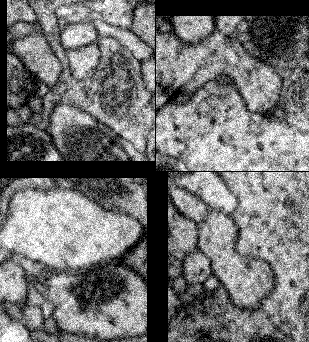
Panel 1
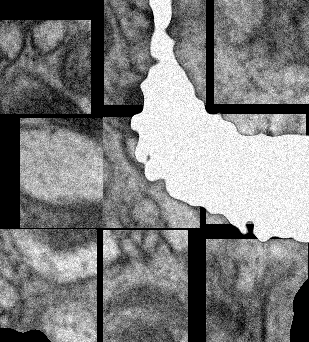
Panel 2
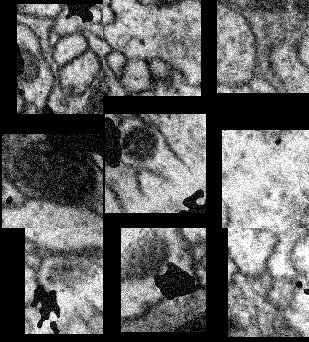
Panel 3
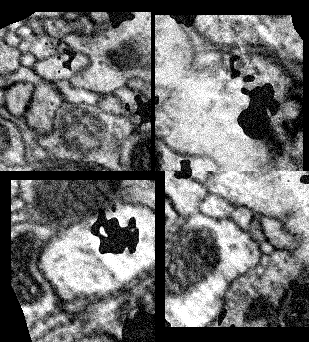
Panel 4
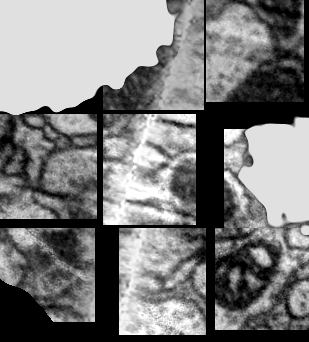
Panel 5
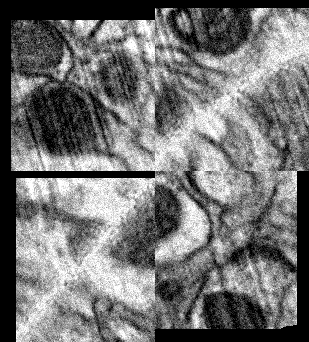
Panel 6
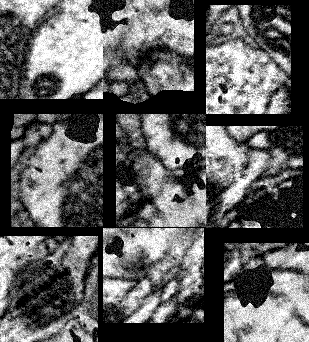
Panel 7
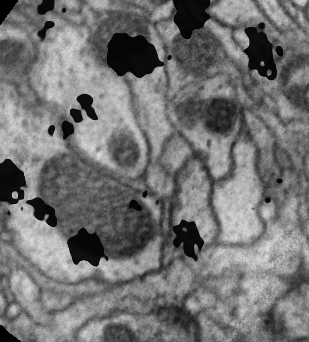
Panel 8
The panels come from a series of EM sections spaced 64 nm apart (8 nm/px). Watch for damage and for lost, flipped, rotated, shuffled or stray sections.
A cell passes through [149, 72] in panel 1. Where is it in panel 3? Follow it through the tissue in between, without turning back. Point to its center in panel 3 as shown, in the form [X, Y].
[135, 77]

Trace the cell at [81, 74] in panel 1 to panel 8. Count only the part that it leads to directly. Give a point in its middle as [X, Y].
[237, 8]

